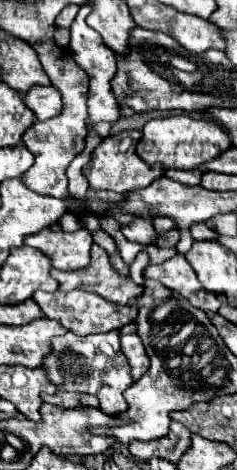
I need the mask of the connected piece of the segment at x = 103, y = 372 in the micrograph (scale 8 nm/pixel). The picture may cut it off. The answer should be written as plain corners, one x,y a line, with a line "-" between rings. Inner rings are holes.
68,331
62,337
54,337
52,351
50,355
46,355
46,361
40,367
46,371
48,379
56,385
58,391
96,395
100,401
100,411
106,415
116,415
128,409
128,403
122,393
132,385
132,377
128,359
120,349
118,331
86,337

